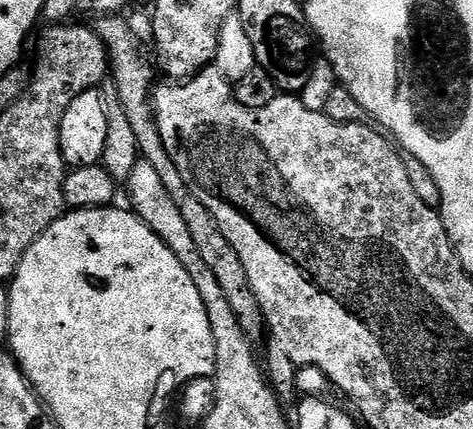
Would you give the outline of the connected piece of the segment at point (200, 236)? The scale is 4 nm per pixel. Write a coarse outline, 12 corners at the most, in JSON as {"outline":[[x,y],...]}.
{"outline":[[123,16],[96,17],[142,161],[157,168],[248,338],[265,334],[245,264],[183,181],[149,99],[151,70]]}

